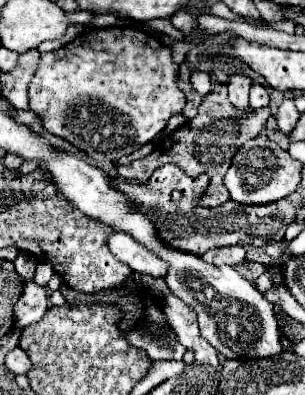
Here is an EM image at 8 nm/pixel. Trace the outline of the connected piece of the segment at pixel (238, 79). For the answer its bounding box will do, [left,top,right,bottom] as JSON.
[228,71,252,111]

